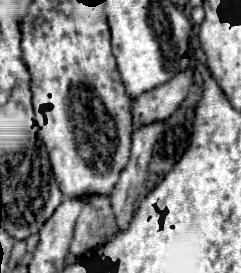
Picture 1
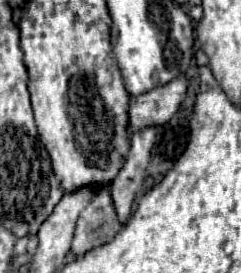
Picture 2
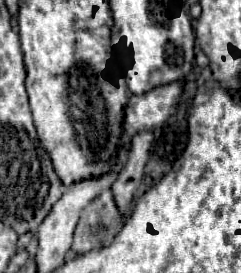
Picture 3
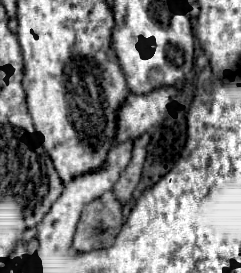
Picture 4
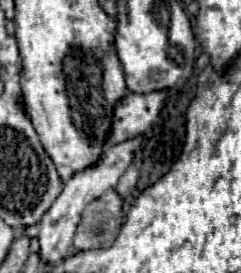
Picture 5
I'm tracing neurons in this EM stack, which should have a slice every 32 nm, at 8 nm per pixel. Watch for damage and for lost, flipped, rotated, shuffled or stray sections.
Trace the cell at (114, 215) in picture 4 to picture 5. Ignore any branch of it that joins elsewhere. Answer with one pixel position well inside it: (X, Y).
(101, 224)

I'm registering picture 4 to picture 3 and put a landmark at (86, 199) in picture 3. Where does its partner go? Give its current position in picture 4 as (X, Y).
(86, 199)

